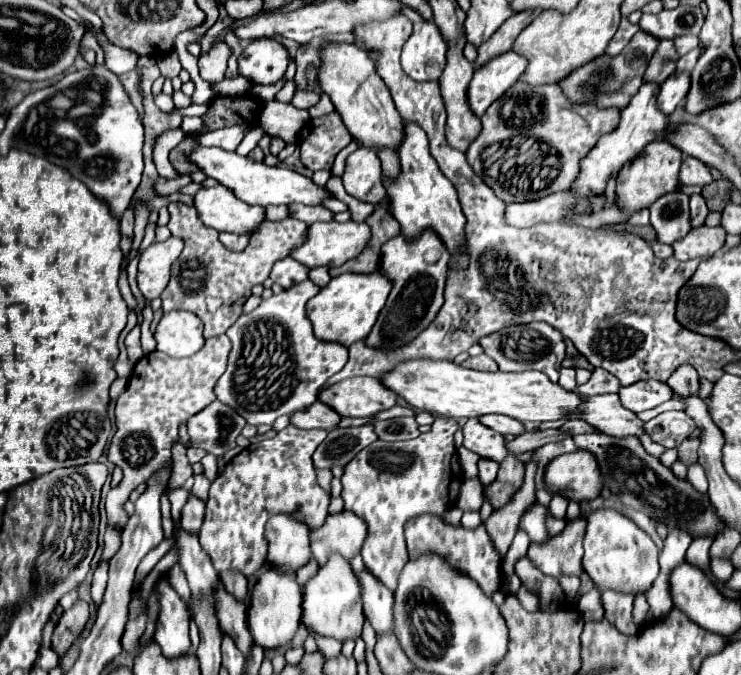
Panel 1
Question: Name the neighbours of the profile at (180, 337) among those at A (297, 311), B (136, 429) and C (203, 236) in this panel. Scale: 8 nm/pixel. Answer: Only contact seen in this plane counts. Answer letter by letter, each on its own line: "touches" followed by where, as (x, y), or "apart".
A: apart
B: touches (181, 357)
C: touches (195, 314)

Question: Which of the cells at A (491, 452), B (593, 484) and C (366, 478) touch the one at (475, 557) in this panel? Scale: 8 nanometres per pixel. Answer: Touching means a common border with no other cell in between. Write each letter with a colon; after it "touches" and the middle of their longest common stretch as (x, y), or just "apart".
A: apart
B: apart
C: touches (406, 523)

